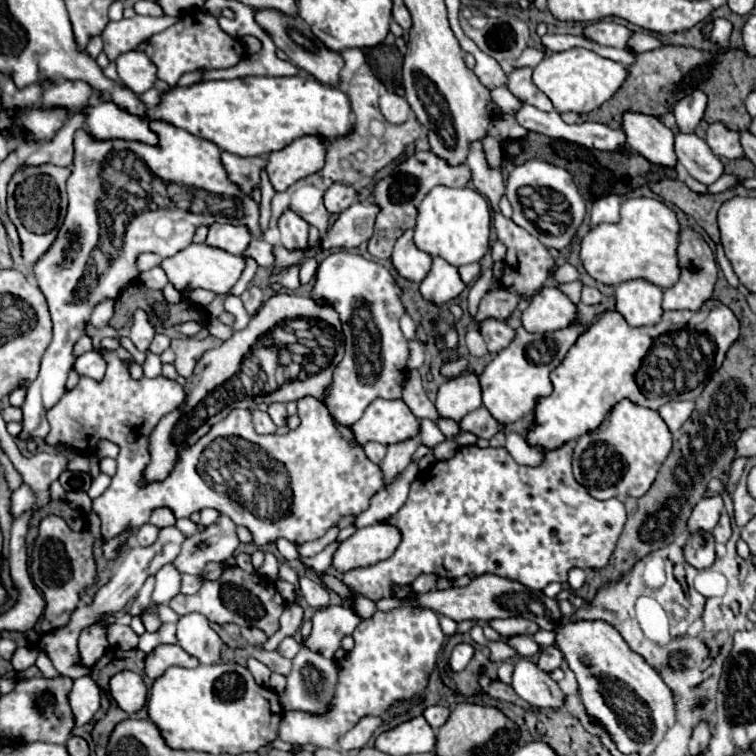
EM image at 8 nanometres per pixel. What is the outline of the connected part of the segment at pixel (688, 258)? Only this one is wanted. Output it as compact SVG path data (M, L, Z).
M681 227L679 229L677 259L679 259L681 277L679 277L679 281L675 285L671 285L669 289L663 289L663 309L689 309L689 311L697 311L701 307L701 303L705 303L713 295L713 287L717 283L719 269L717 269L717 261L715 261L715 255L713 255L711 247L701 237L703 235L697 233L691 227Z

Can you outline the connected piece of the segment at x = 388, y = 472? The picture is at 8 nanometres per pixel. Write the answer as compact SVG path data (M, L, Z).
M413 437L413 439L407 439L405 443L395 443L387 447L387 455L379 463L385 485L393 483L409 467L413 453L417 449L417 443L419 443L419 437Z

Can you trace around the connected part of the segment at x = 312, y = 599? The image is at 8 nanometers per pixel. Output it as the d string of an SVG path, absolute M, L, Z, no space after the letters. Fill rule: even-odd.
M301 577L299 585L301 585L301 595L305 597L305 601L311 607L315 607L315 609L329 607L329 593L321 583L315 583L315 581L307 579L307 577Z

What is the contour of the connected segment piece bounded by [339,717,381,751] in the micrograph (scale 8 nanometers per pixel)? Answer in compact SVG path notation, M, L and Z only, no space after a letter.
M369 717L369 719L361 719L361 723L357 723L357 727L353 727L353 731L347 731L341 739L339 739L339 749L341 751L355 751L355 749L363 749L369 741L369 737L379 729L381 719L379 717Z

